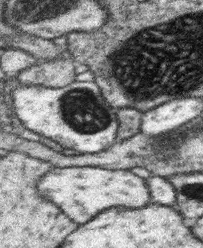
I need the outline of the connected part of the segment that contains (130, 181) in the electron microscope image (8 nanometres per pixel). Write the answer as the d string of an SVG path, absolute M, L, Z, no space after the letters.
M94 166L65 167L53 169L39 181L39 193L59 205L73 221L87 223L97 217L101 211L109 207L125 206L127 208L143 208L151 203L151 189L146 179L125 169L103 169Z

